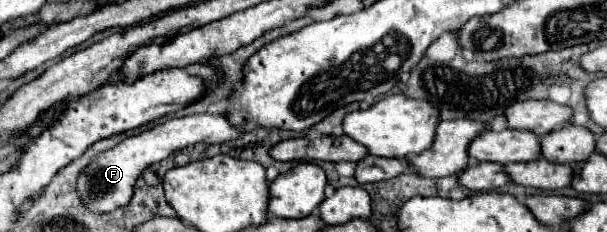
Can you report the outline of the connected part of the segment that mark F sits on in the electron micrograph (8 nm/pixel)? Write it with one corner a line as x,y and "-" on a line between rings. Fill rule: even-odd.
194,114
194,116
166,120
140,134
124,138
122,142
118,142
114,148
110,148
106,152
96,154
90,160
90,164
78,174
76,194
78,194
80,202
94,214
114,212
116,208
122,208
130,202
136,180
152,164
162,162
170,154
184,150
188,146
194,146
194,144
220,144
226,140
238,138
242,134
244,134
244,128
232,128
230,122
226,120
226,116
222,116
222,114

